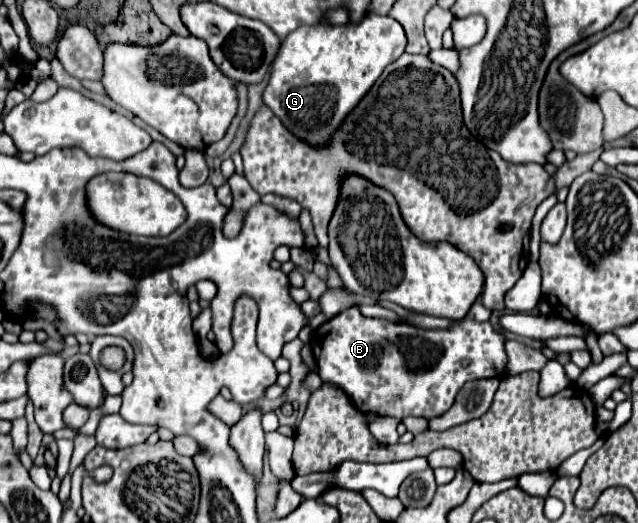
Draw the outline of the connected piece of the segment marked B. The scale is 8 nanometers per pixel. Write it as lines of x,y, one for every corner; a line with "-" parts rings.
356,305
328,319
314,331
312,353
316,357
320,379
344,389
344,393
362,413
378,411
380,415
390,415
396,419
410,415
424,419
440,417
452,407
460,387
464,387
466,381
500,375
504,377
506,365
504,337
496,333
488,321
476,323
465,319
444,331
420,331
418,327
394,325
383,318
364,317

